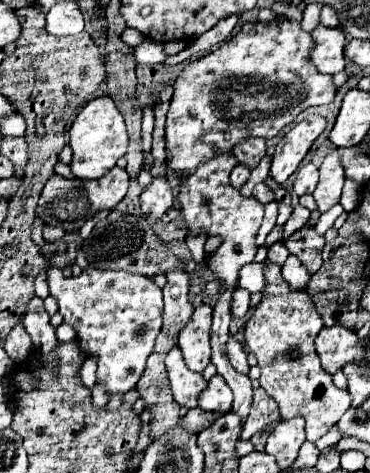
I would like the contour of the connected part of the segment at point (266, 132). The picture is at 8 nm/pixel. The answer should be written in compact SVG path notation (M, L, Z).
M298 21L278 23L244 23L236 37L228 37L210 55L190 61L174 81L174 95L166 115L166 161L168 165L186 177L194 173L200 161L212 159L220 153L230 153L232 147L248 135L274 137L282 127L292 123L296 115L312 105L326 105L334 99L336 87L330 75L318 73L310 63L310 49L314 39L300 29Z

